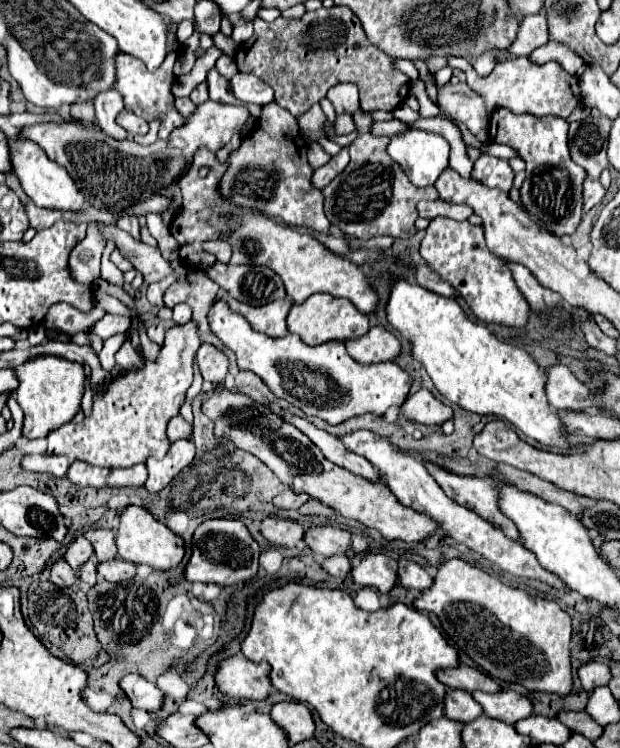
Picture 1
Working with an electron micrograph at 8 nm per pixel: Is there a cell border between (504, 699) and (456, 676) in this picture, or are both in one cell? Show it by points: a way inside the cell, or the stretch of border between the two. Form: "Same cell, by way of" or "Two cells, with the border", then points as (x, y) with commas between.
Two cells, with the border (472, 694), (474, 693), (474, 691), (495, 693), (496, 691), (499, 691), (501, 688)

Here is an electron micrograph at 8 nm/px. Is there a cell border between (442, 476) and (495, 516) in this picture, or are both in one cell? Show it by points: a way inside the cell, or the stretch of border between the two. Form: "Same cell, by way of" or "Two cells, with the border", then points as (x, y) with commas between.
Same cell, by way of (479, 491)

